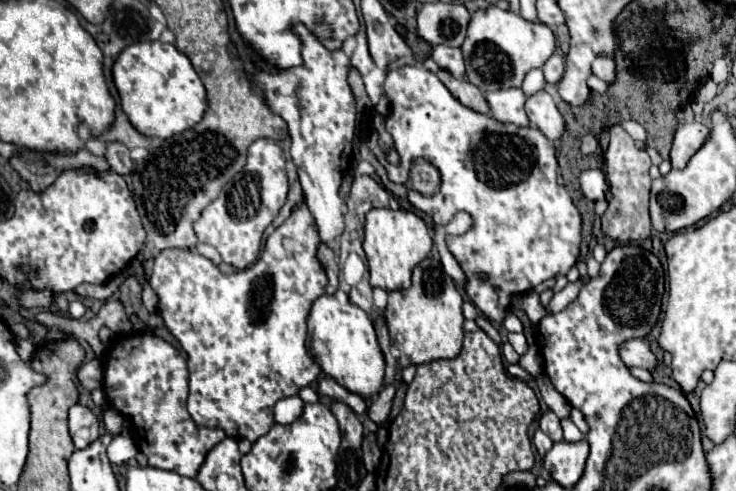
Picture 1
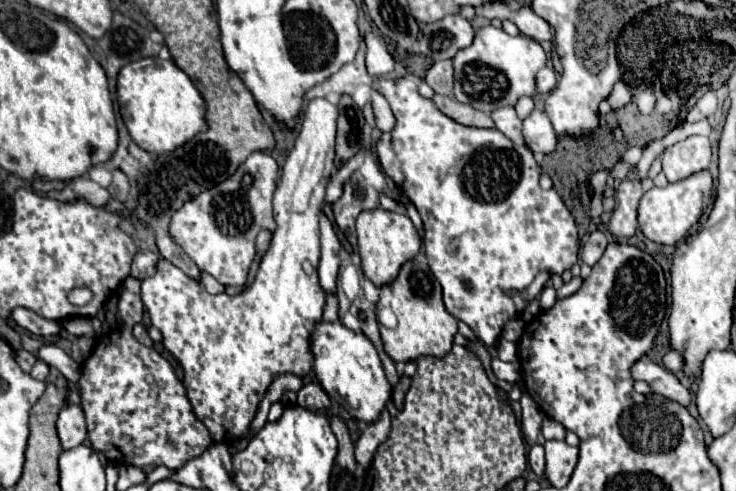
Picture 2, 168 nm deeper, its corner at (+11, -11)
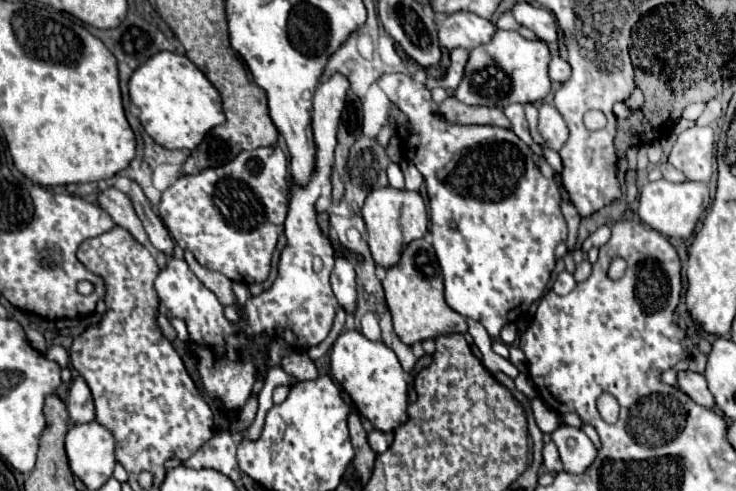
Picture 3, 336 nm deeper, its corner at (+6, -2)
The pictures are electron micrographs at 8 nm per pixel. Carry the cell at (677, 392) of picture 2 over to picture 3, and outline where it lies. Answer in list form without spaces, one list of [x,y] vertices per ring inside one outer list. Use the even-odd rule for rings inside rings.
[[[693,371],[679,373],[679,389],[685,391],[695,403],[699,403],[699,405],[703,405],[707,409],[713,409],[715,407],[713,393],[709,391],[707,381],[705,381],[703,375],[693,373]]]

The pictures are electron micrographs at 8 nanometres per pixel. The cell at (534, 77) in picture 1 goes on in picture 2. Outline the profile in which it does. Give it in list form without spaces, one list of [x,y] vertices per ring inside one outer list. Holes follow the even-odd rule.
[[[522,96],[522,98],[516,102],[514,108],[516,108],[516,112],[518,112],[520,118],[526,118],[526,116],[534,110],[534,102],[532,102],[530,96]]]

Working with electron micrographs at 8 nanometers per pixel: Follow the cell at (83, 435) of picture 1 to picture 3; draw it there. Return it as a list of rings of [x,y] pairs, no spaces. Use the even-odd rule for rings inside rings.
[[[81,375],[75,377],[71,383],[69,399],[67,399],[67,411],[69,411],[71,423],[89,423],[95,419],[93,395],[91,395],[85,379],[81,379]]]

